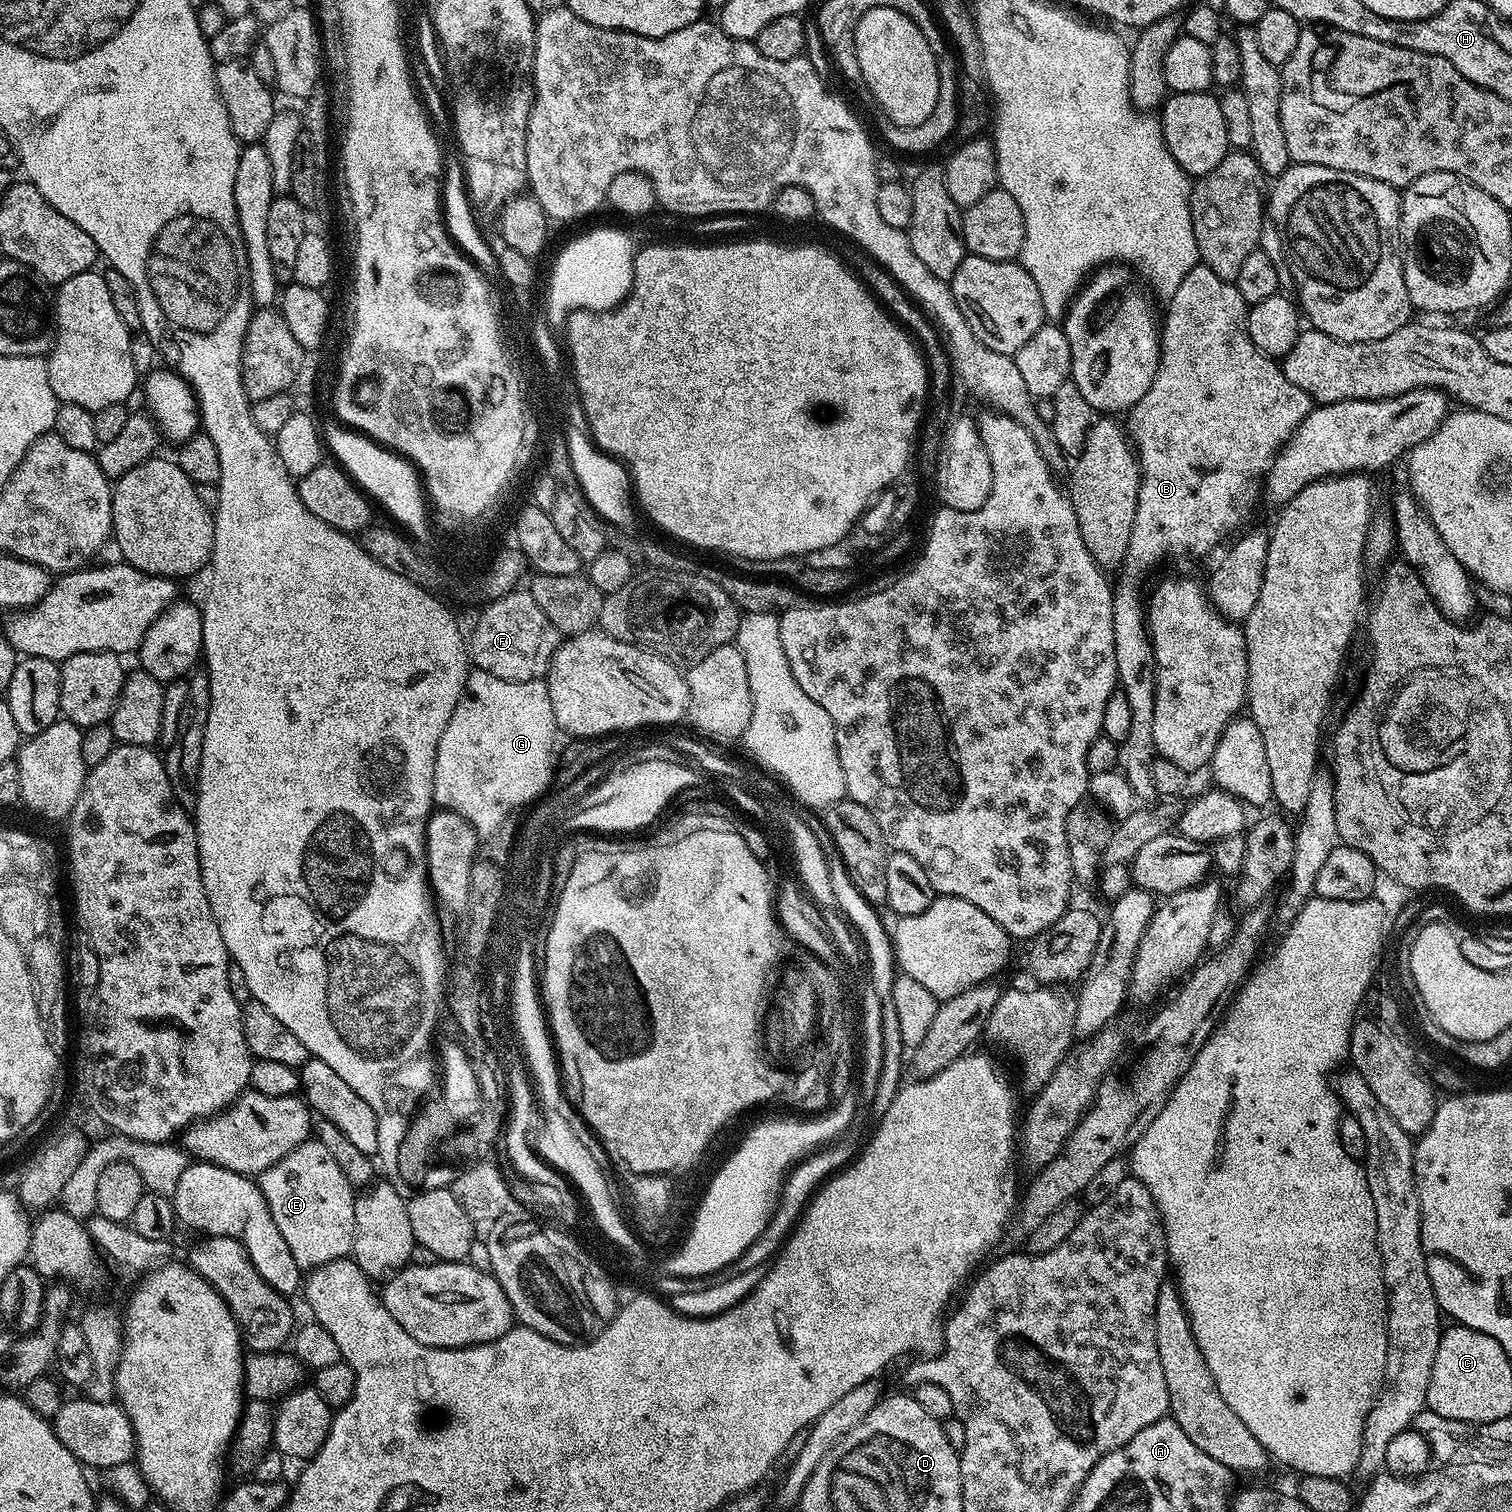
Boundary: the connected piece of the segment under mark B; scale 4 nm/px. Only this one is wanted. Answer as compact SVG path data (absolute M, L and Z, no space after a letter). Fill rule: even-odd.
M1197 263L1167 304L1154 382L1127 413L1126 432L1140 461L1138 506L1126 557L1136 572L1154 567L1167 556L1204 556L1224 532L1235 533L1235 528L1255 510L1256 499L1261 499L1262 481L1273 458L1314 407L1306 390L1298 390L1286 378L1283 367L1250 342L1246 301L1233 281L1218 278L1214 270Z

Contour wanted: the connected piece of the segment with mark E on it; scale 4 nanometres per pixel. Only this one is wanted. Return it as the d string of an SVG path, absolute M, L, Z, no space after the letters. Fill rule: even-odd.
M309 1138L299 1144L262 1172L258 1183L274 1224L301 1271L312 1271L326 1262L345 1259L351 1253L356 1190L320 1140Z

